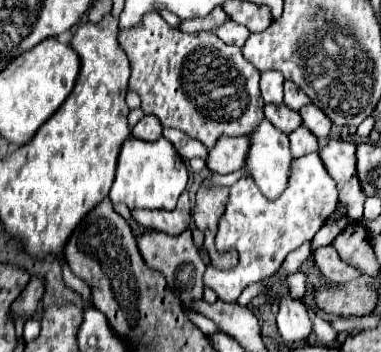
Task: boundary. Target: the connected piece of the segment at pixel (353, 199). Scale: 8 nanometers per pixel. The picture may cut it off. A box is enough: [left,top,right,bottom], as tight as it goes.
[318,137,364,221]

